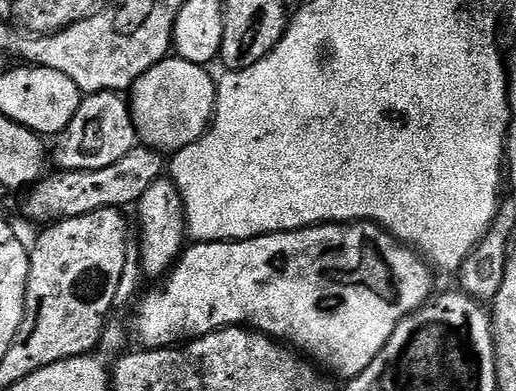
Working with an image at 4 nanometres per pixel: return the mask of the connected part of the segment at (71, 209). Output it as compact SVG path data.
M137 146L129 150L125 158L113 162L113 166L105 166L101 170L53 172L44 175L38 184L30 185L26 193L28 196L23 200L24 214L31 220L41 222L40 224L77 218L81 214L93 214L93 210L102 208L127 210L130 204L131 207L138 205L145 190L149 190L149 186L153 186L153 182L157 182L164 175L165 156L154 148Z

